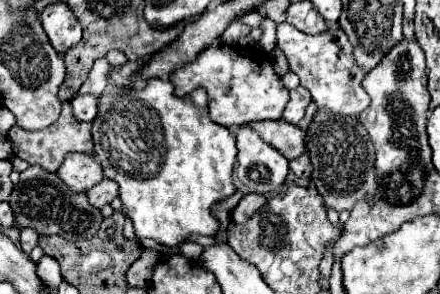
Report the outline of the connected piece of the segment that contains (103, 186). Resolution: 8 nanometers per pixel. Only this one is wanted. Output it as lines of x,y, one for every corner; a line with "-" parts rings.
101,179
101,183
93,185
89,191
87,191
87,197
89,197
89,203
97,209
101,209
103,205
109,205
115,197
119,197
119,187
117,183
113,183
111,179

